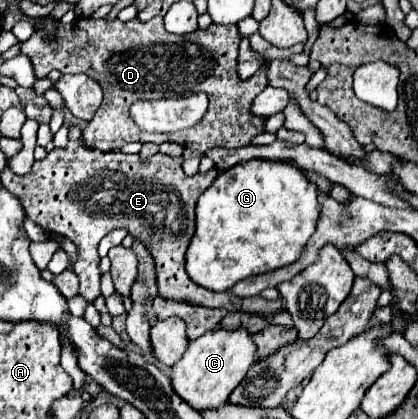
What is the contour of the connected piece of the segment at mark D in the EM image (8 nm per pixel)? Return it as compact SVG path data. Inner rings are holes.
M159 16L149 22L75 18L71 24L57 22L55 36L35 30L27 42L21 42L21 54L29 56L37 78L45 78L51 70L59 70L61 74L81 72L101 84L107 116L95 116L83 130L85 144L89 148L111 152L127 142L177 142L183 148L205 154L211 148L247 146L257 134L263 132L265 118L253 116L249 106L267 86L265 70L257 70L257 74L245 82L237 78L239 42L241 38L237 34L237 26L211 24L207 30L177 36L165 32ZM195 92L207 94L209 110L205 112L205 118L189 130L151 134L139 130L129 116L129 106L141 98L173 98Z

